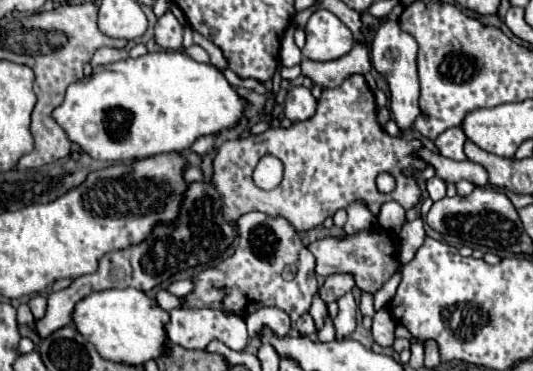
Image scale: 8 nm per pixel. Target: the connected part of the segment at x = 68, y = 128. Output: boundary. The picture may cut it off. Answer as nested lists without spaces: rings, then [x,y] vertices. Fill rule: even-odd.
[[[147,53],[139,59],[125,59],[125,61],[117,61],[117,63],[111,63],[111,65],[99,65],[99,67],[93,67],[93,73],[91,77],[85,77],[77,83],[71,83],[67,87],[67,93],[65,93],[65,99],[63,103],[53,109],[53,119],[63,127],[63,131],[67,133],[67,137],[77,143],[89,157],[93,159],[101,159],[101,161],[127,161],[127,159],[141,159],[141,157],[151,157],[151,155],[157,155],[157,153],[171,153],[171,151],[185,151],[193,145],[193,141],[201,135],[211,135],[211,133],[221,133],[225,129],[231,129],[237,125],[237,121],[241,119],[243,115],[243,107],[245,107],[245,101],[235,93],[235,89],[227,83],[227,79],[221,75],[221,71],[213,65],[205,65],[205,63],[197,63],[193,61],[191,57],[183,55],[183,53]]]

